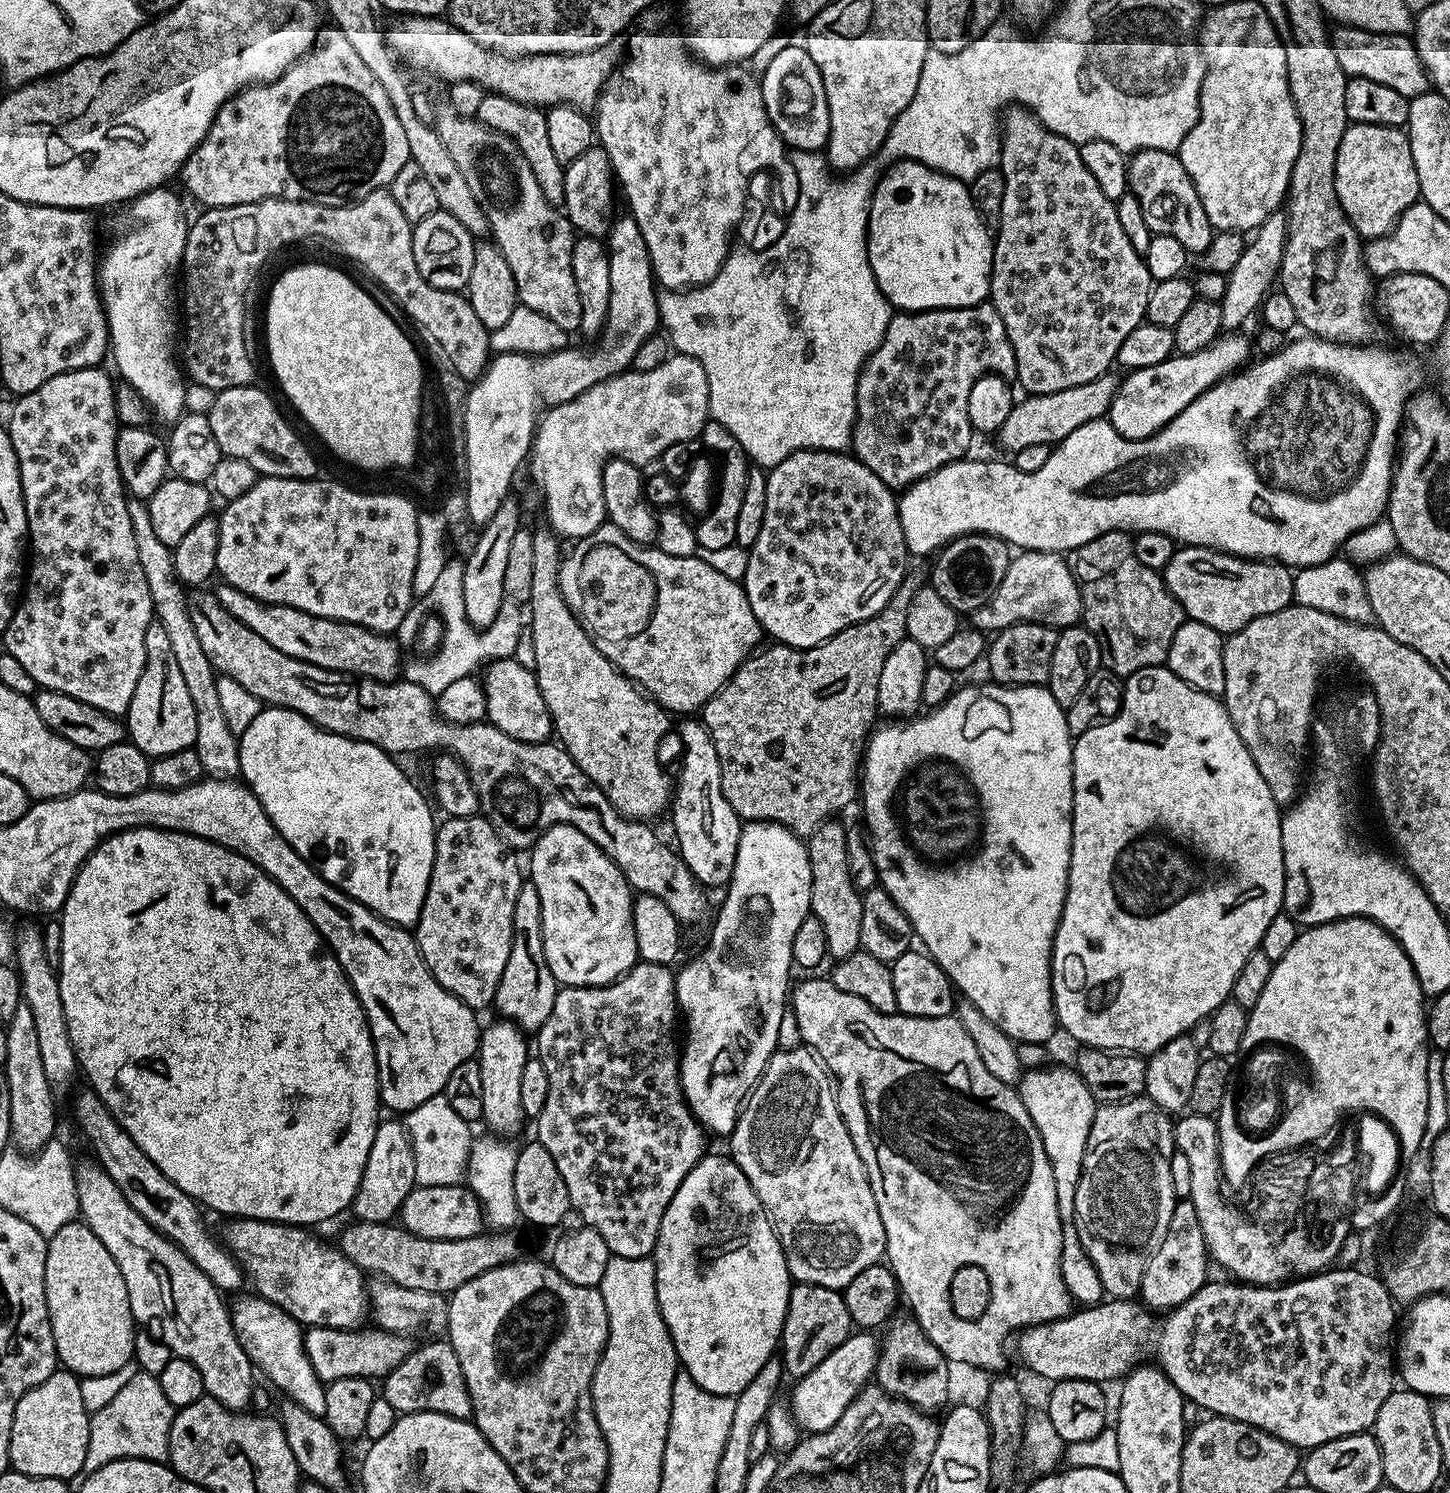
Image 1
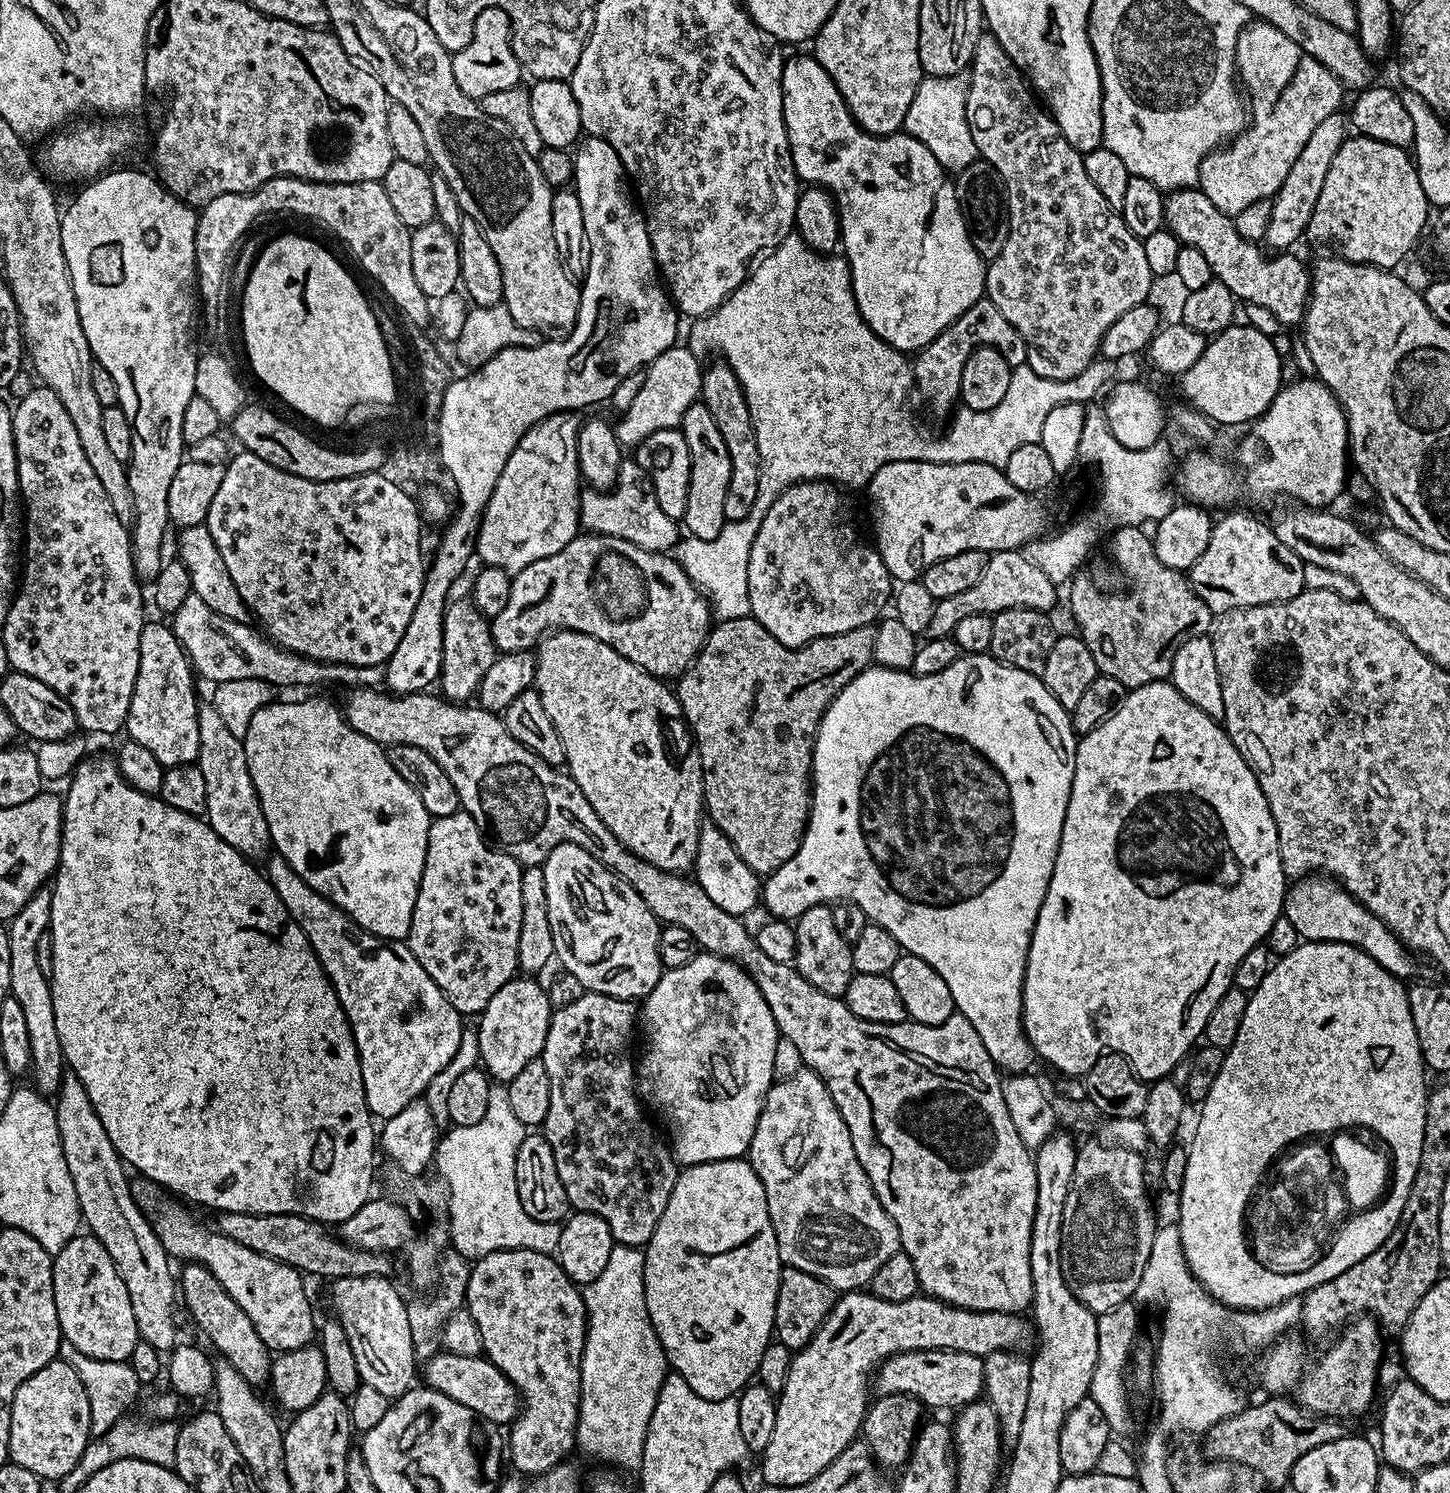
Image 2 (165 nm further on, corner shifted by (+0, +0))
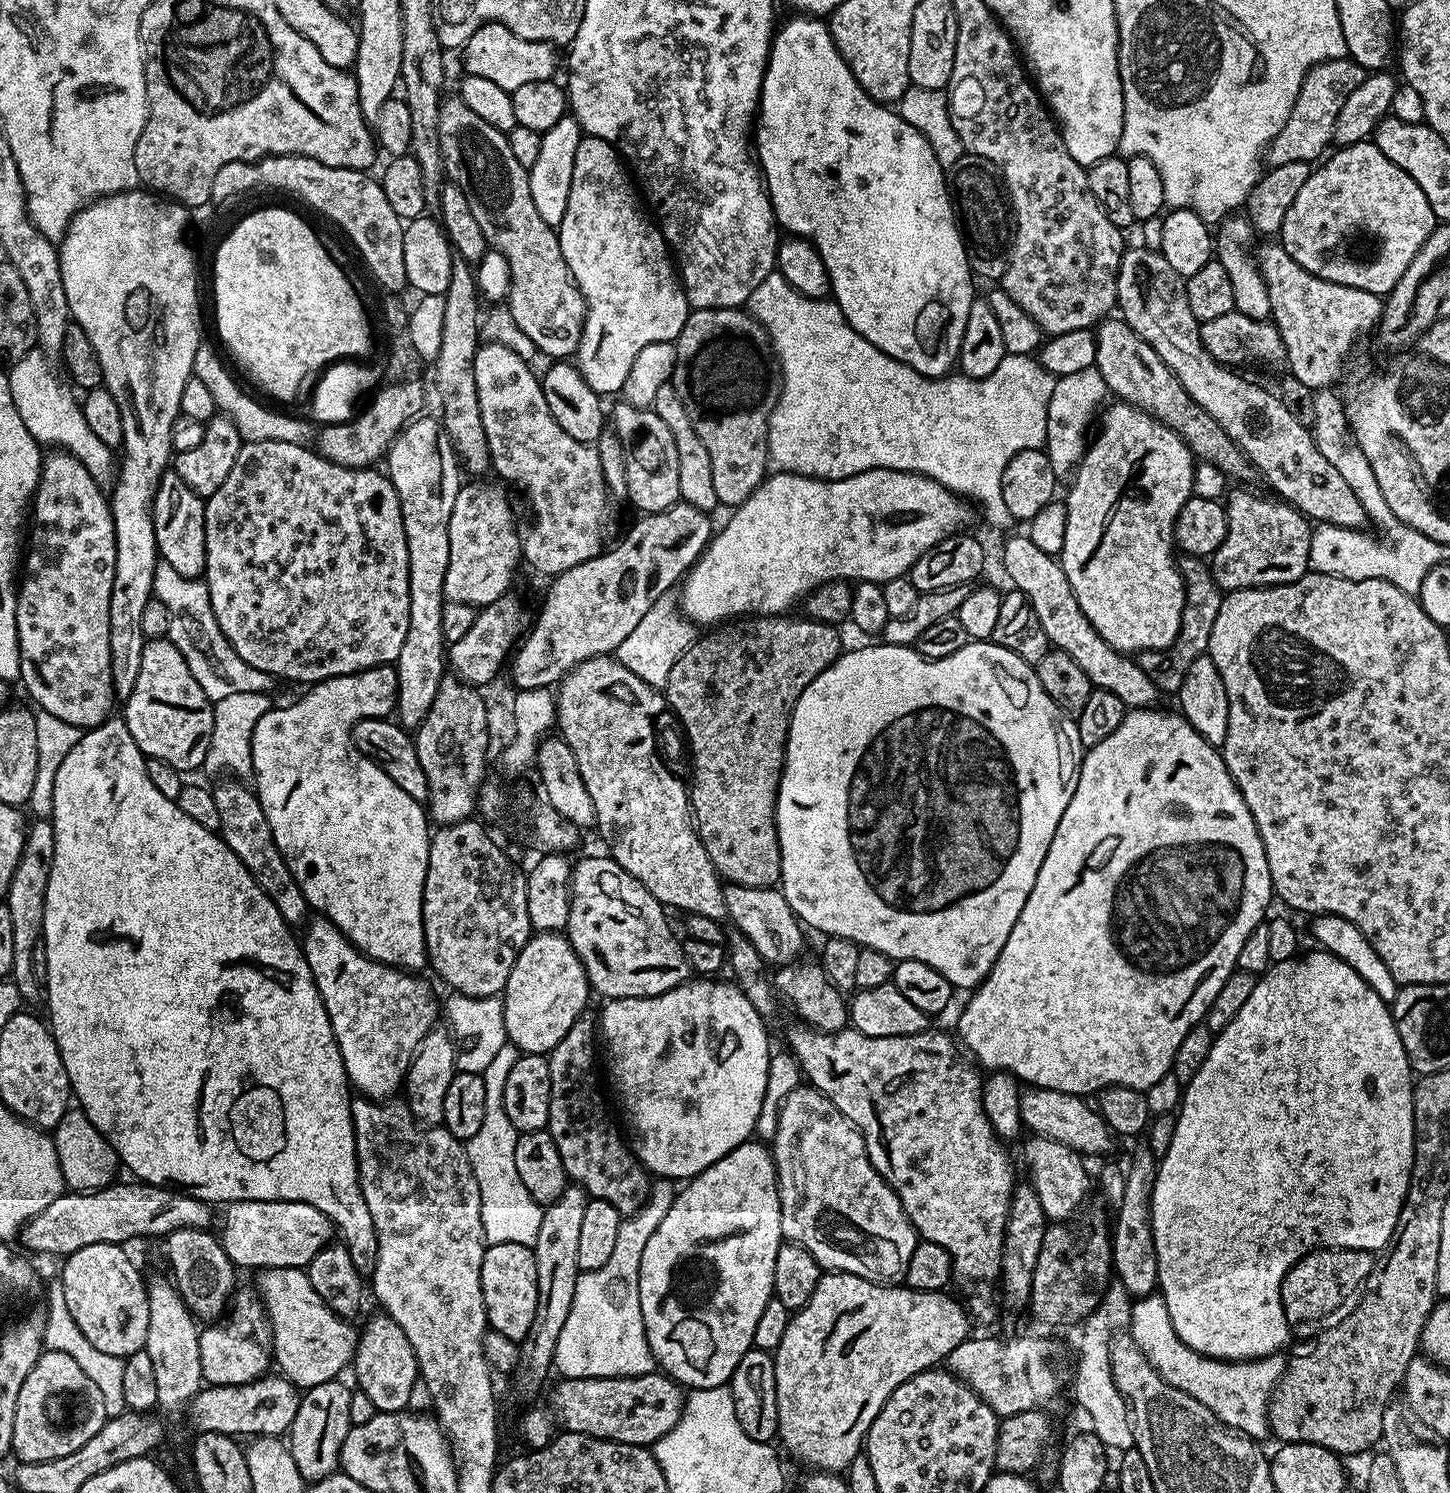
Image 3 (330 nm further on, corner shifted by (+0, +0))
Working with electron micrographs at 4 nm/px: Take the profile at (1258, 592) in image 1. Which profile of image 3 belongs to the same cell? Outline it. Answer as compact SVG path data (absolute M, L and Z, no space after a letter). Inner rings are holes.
M1236 486L1226 496L1228 519L1226 538L1210 558L1214 582L1225 593L1243 588L1271 588L1273 584L1292 584L1309 571L1313 525L1307 516L1275 495L1259 496L1248 486Z

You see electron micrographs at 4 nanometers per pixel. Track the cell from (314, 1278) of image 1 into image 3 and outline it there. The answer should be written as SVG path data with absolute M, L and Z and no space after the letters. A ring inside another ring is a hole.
M387 1314L379 1315L369 1318L356 1341L356 1384L370 1398L377 1412L403 1412L409 1407L408 1399L416 1384L418 1388L416 1355L410 1346L410 1338L402 1334L402 1326Z

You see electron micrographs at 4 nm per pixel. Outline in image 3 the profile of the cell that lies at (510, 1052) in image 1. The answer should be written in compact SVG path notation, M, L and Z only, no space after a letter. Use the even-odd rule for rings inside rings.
M536 932L522 946L502 993L508 1043L524 1054L551 1052L577 1018L585 1015L588 996L588 975L567 935Z

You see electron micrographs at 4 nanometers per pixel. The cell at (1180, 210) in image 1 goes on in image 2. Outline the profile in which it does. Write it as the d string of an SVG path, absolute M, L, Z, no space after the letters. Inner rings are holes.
M1199 187L1177 188L1165 195L1164 223L1183 247L1199 250L1206 257L1213 277L1220 280L1237 301L1270 310L1282 326L1299 325L1303 321L1310 291L1310 272L1306 264L1304 268L1298 257L1288 256L1292 254L1269 254L1259 243L1242 238L1232 217L1218 210Z

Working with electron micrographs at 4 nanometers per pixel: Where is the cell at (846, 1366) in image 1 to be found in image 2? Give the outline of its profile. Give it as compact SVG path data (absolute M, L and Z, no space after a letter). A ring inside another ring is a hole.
M946 1350L899 1352L878 1365L874 1392L881 1396L913 1396L921 1405L959 1410L981 1399L984 1390L984 1362L981 1357Z

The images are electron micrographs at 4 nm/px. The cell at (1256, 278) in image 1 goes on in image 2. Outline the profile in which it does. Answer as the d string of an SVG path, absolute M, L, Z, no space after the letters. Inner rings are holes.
M1337 111L1330 114L1330 118L1322 118L1322 122L1314 126L1314 134L1310 134L1306 146L1302 146L1298 158L1294 158L1294 166L1290 166L1285 181L1273 196L1270 223L1263 239L1271 251L1282 252L1291 249L1288 247L1294 245L1300 236L1302 238L1307 233L1314 205L1318 202L1319 195L1322 194L1322 185L1326 180L1327 171L1330 170L1330 162L1334 162L1334 154L1338 154L1338 150L1346 139L1346 133L1344 133L1346 120L1345 117L1343 120L1342 116Z

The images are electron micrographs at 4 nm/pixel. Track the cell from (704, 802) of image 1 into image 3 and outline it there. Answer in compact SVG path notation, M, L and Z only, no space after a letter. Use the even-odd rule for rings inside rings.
M728 884L724 889L727 919L742 932L758 950L758 954L769 966L793 963L804 948L804 932L801 921L796 919L783 891L774 888L747 888L741 884Z

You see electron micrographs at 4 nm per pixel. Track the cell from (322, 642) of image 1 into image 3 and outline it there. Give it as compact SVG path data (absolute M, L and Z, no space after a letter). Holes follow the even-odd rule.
M174 470L165 472L152 499L152 521L159 559L174 568L185 579L204 575L206 562L205 497L194 494Z

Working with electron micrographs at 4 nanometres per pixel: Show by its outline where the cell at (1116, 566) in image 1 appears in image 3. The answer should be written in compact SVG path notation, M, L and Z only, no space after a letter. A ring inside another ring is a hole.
M1181 555L1178 560L1180 573L1184 576L1184 613L1180 623L1180 632L1176 641L1163 651L1141 652L1138 656L1138 663L1142 670L1146 670L1146 678L1154 682L1154 686L1160 689L1161 693L1179 693L1182 686L1182 678L1186 670L1190 670L1190 662L1205 655L1210 642L1210 630L1214 630L1214 618L1218 618L1222 590L1218 582L1214 582L1212 565L1205 557Z

